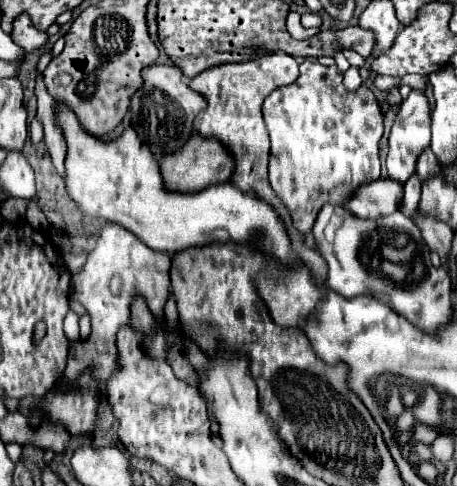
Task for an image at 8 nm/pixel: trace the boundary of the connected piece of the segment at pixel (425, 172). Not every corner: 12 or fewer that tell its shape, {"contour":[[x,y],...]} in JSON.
{"contour":[[430,147],[419,156],[416,172],[425,182],[441,167]]}

